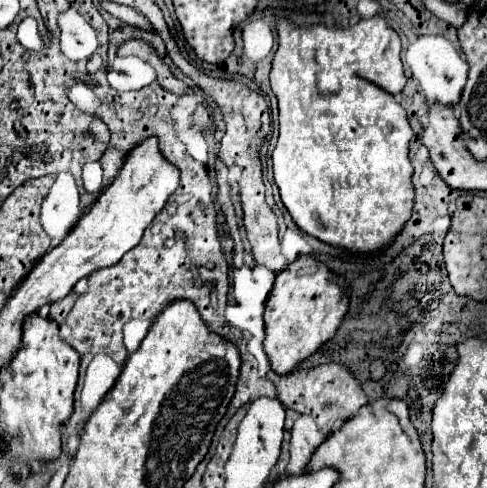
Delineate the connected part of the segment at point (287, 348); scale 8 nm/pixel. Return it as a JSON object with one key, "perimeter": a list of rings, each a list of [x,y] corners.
{"perimeter":[[[300,256],[286,270],[282,270],[266,300],[264,322],[264,352],[276,374],[290,374],[300,362],[310,358],[326,340],[330,340],[344,314],[348,312],[348,292],[332,282],[332,274],[326,264],[310,256]]]}

